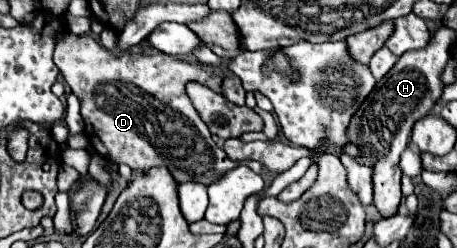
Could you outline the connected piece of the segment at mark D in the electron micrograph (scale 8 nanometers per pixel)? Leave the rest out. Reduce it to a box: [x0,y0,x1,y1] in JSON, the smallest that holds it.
[53,32,241,184]

